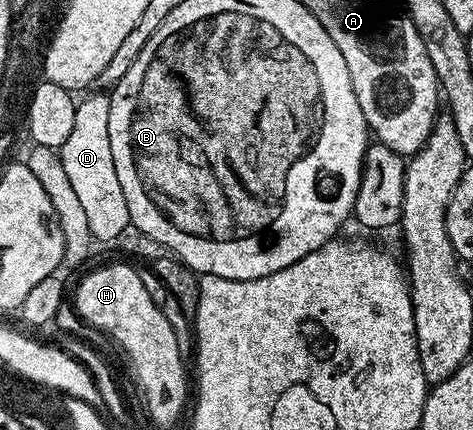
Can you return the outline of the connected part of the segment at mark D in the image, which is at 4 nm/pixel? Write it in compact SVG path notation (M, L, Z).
M106 93L80 99L77 102L74 127L59 148L63 168L87 215L92 239L98 243L115 242L123 228L131 224L123 188L120 187L111 155L110 133L107 129L109 119L110 100Z

